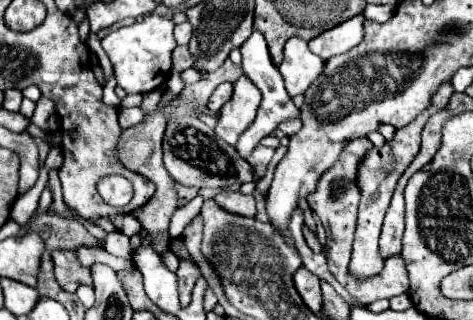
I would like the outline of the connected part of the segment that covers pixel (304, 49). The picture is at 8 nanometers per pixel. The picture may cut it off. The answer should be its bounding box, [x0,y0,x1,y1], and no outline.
[279,39,323,97]

